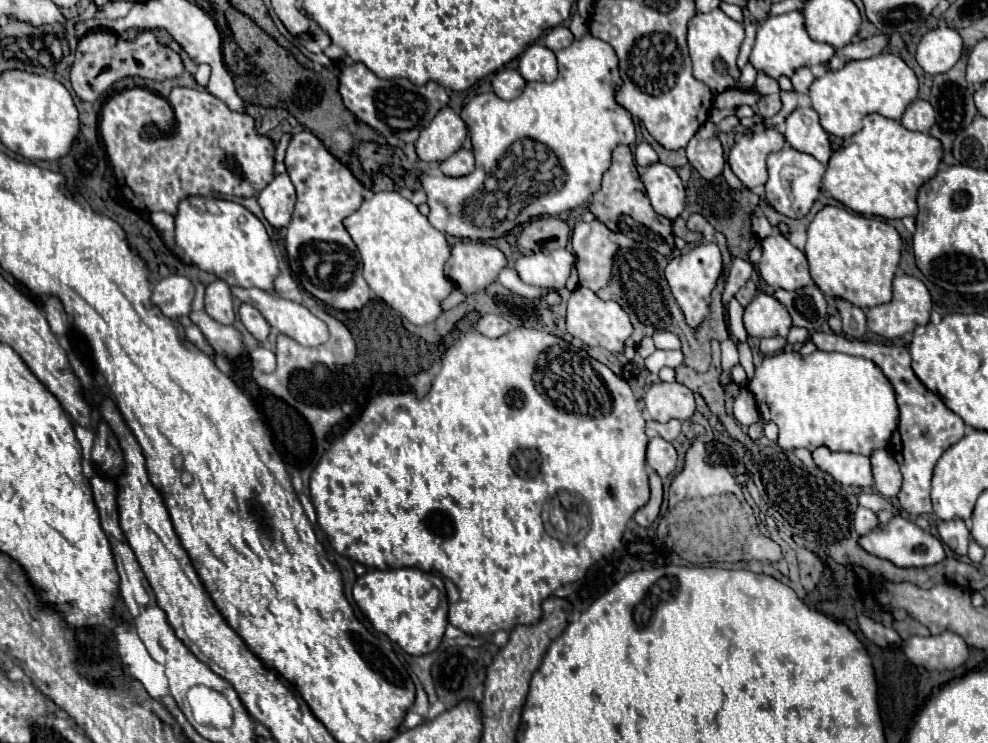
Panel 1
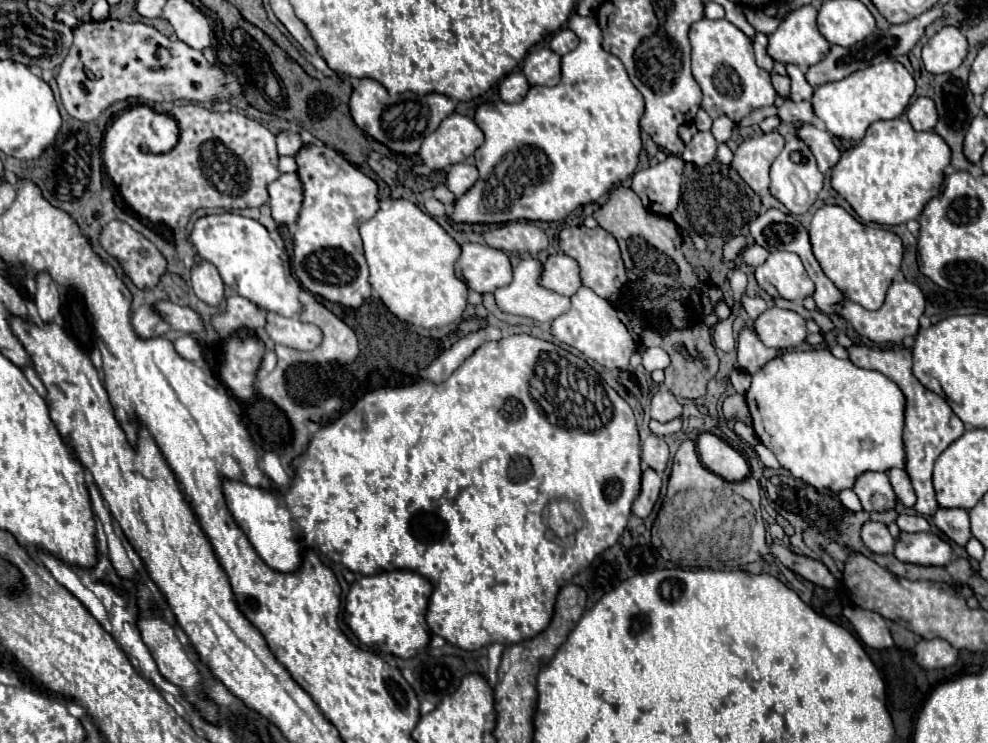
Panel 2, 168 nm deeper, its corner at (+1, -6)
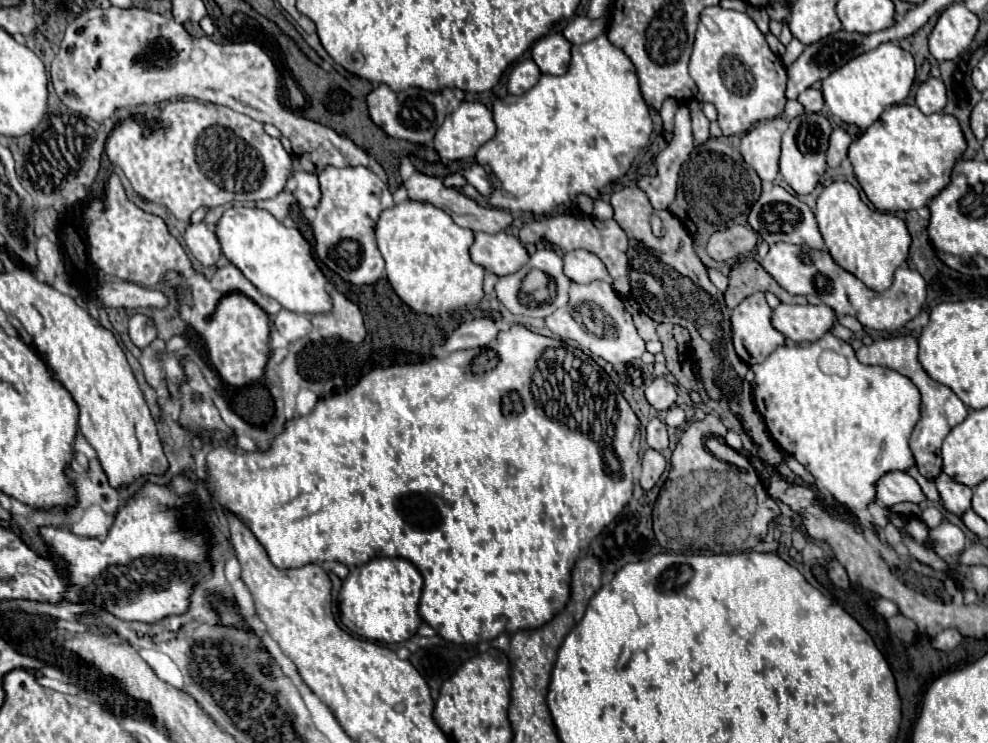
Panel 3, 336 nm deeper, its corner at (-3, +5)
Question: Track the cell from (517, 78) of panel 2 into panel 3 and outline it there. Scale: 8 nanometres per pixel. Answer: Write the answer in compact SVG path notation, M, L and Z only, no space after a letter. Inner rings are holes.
M532 59L518 61L516 65L512 65L512 71L508 75L508 91L512 95L522 95L530 87L534 87L534 83L540 79L540 75L542 73Z

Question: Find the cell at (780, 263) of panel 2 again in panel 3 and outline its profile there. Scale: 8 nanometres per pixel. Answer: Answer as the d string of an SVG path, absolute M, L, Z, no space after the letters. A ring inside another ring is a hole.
M774 243L768 255L762 259L762 267L774 277L774 281L790 295L818 295L822 303L832 307L840 315L856 317L864 327L876 331L896 331L914 319L926 301L926 283L914 269L896 269L890 289L876 293L864 287L860 279L844 271L828 251L814 251L810 247L798 247L790 243Z

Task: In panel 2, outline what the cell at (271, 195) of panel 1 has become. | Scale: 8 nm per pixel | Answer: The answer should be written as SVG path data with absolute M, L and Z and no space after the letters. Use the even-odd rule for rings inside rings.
M282 174L268 186L272 218L278 224L292 226L302 208L302 182L298 174Z

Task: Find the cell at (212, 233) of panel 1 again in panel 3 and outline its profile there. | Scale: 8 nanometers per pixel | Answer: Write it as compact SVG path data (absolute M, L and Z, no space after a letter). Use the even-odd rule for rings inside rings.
M230 207L230 209L226 209L222 213L220 221L216 223L216 237L220 241L220 247L222 247L222 253L226 255L226 259L232 265L236 265L244 273L244 277L260 293L276 299L284 309L294 311L294 313L302 313L302 311L304 313L326 313L332 307L330 295L324 289L326 287L326 277L322 275L322 271L316 265L316 261L314 261L314 257L310 253L308 241L300 235L298 229L288 229L292 227L297 228L289 216L289 209L284 221L276 221L264 209L256 209L256 207Z

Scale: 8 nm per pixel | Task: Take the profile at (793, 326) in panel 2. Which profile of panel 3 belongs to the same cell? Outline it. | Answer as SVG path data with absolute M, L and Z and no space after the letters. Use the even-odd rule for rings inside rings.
M780 303L772 311L772 325L796 343L816 341L830 331L836 321L836 313L826 305L784 305Z

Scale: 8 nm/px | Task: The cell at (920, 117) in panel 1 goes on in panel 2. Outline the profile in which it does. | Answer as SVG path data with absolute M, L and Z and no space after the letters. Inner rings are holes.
M926 96L916 98L908 106L906 116L912 122L914 130L934 130L936 122L938 122L938 112L936 112L934 100L932 98L926 98Z

